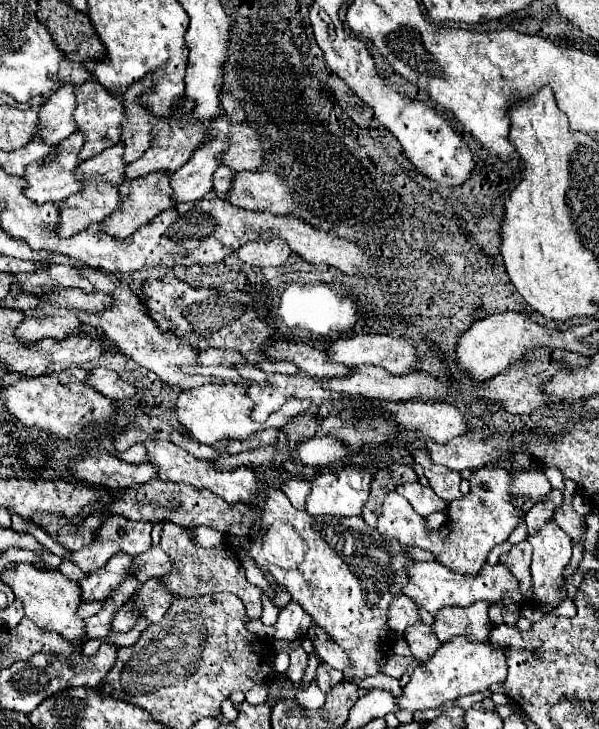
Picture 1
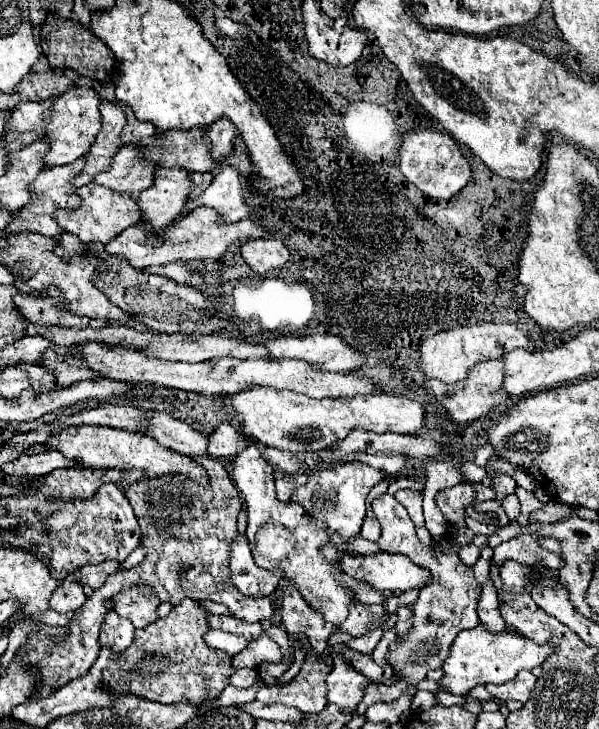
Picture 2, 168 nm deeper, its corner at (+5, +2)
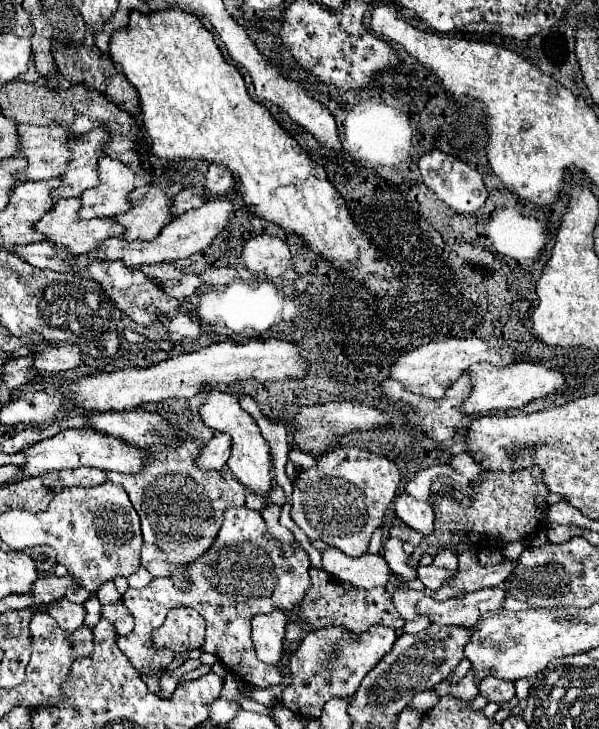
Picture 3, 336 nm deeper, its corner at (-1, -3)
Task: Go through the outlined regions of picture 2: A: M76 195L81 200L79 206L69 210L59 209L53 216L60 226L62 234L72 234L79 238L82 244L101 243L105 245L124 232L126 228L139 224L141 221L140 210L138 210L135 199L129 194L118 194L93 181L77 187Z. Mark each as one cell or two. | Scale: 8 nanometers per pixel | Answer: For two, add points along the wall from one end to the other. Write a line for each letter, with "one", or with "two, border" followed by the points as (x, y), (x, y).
A: one

